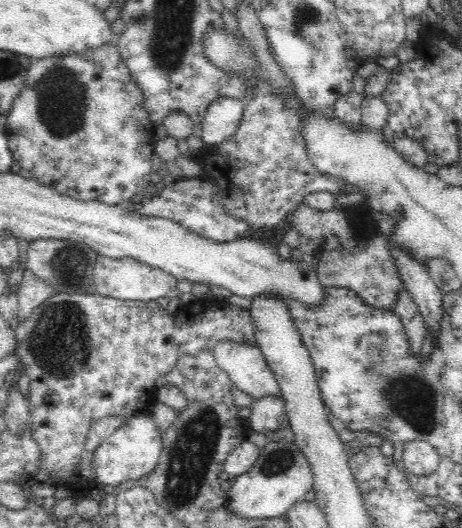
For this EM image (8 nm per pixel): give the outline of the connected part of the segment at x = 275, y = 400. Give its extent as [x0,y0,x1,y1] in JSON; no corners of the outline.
[247,394,290,434]

